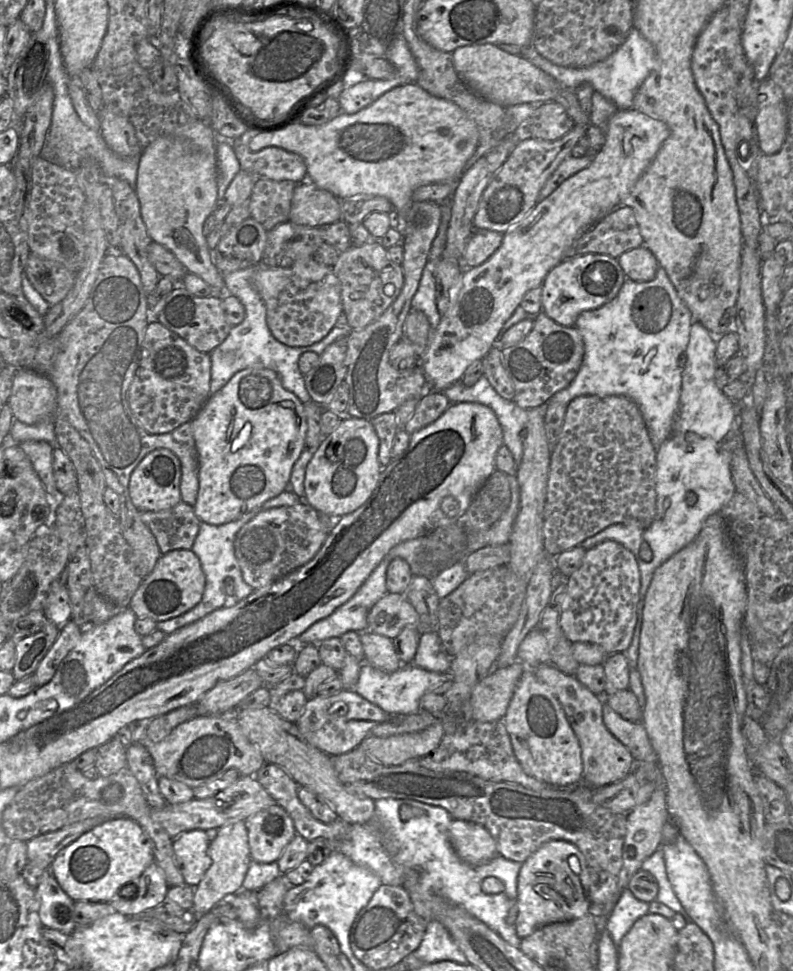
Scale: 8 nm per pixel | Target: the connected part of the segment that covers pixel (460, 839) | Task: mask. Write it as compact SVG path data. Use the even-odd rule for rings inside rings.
M453 819L448 835L454 851L467 864L477 866L498 854L494 838L480 824Z

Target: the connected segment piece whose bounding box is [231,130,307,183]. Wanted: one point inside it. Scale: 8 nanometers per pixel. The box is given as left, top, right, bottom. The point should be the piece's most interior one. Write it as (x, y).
(275, 163)

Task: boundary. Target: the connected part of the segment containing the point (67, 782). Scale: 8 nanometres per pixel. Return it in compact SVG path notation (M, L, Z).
M73 762L64 763L47 774L19 787L2 814L2 827L10 840L28 840L61 829L72 823L101 815L126 816L138 823L152 842L154 858L169 886L181 886L185 880L176 866L173 839L153 820L151 808L139 782L129 767L117 773L90 780Z

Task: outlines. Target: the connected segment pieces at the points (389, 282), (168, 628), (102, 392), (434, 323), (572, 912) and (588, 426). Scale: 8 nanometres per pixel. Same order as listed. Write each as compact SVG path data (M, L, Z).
M376 239L341 252L332 269L340 282L343 315L351 330L363 329L378 319L394 303L404 285L402 266L389 259L387 249Z
M288 486L287 489L282 491L279 495L267 500L261 506L245 513L237 520L221 525L212 525L206 522L201 522L198 535L191 550L198 556L202 570L205 574L206 585L202 599L189 611L177 617L157 622L157 629L163 631L168 636L177 629L198 621L214 610L225 606L227 599L227 594L225 591L225 579L229 577L229 572L236 572L237 569L240 569L234 552L234 539L239 529L254 516L256 516L260 511L280 506L293 506L301 502L304 502L304 499L301 499L295 492L293 492L291 486Z
M122 252L108 253L99 267L84 307L58 334L58 353L53 368L47 375L57 389L55 417L65 418L89 443L101 467L106 485L119 496L120 513L117 518L123 537L135 554L139 555L137 572L143 578L152 572L162 553L154 535L141 520L141 512L131 501L129 494L131 473L149 452L166 448L178 457L181 464L181 501L194 506L199 490L199 462L191 421L185 422L168 433L150 434L136 420L128 404L128 389L140 361L145 331L150 320L148 296L143 290L137 267Z
M424 267L418 289L413 296L411 309L423 312L430 324L431 335L440 323L441 316L436 304L435 280L430 268Z
M565 840L549 841L526 859L519 872L517 890L515 927L522 940L545 925L586 915L593 904L586 859L577 846Z
M620 395L574 398L567 405L560 435L550 454L542 527L545 554L556 557L613 524L647 528L656 514L656 457L657 449L632 399Z

